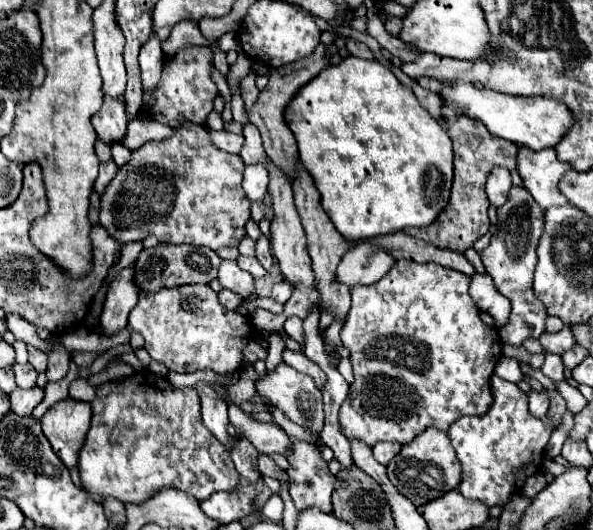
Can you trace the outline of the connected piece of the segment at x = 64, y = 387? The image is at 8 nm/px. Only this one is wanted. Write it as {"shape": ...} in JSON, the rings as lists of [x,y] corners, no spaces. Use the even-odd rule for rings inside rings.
{"shape":[[[70,361],[69,367],[67,375],[62,380],[55,383],[47,383],[43,401],[37,405],[32,412],[32,415],[36,419],[41,419],[41,417],[53,404],[66,399],[69,396],[68,389],[71,381],[79,379],[78,366],[73,363],[73,361]]]}

